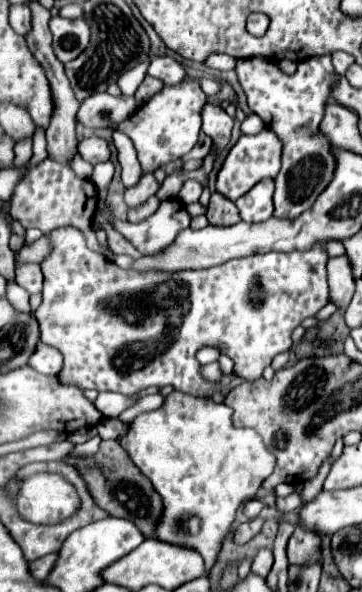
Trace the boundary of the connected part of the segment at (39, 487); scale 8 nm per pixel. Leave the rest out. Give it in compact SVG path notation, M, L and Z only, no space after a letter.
M38 472L22 480L22 488L18 492L18 512L26 522L32 524L58 524L70 516L74 516L80 508L80 496L74 488L74 484L68 484L68 480L62 474L50 474L50 472Z

